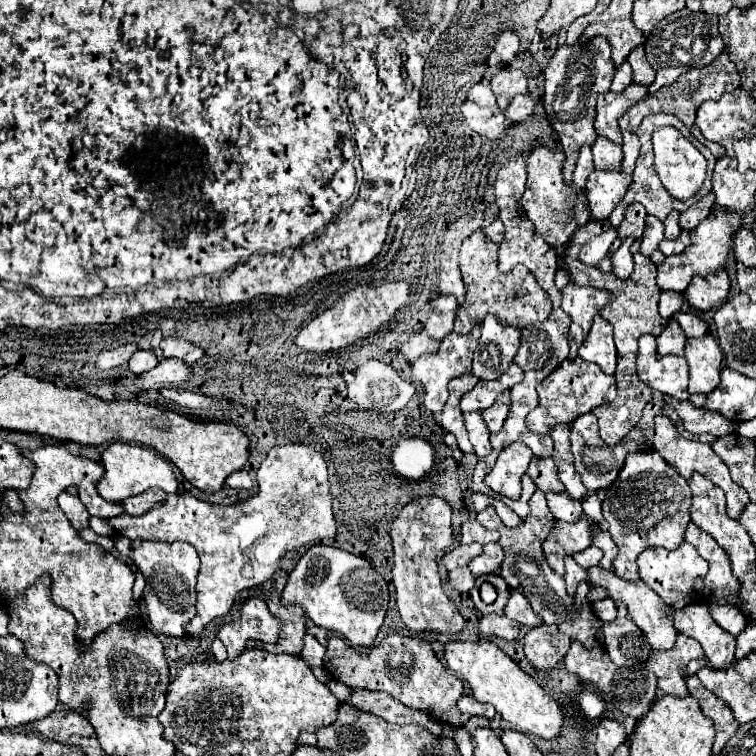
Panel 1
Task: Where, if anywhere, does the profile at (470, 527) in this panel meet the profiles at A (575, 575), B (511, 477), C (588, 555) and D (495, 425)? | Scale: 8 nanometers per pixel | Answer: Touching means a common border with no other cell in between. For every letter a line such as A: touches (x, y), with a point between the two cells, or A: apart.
A: apart
B: apart
C: apart
D: apart

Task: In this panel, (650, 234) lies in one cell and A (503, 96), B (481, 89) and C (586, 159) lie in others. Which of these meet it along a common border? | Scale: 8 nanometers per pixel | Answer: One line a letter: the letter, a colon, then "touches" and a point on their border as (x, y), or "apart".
A: apart
B: apart
C: apart

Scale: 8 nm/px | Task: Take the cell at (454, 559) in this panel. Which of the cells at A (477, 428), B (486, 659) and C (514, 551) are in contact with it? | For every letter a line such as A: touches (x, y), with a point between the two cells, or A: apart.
A: apart
B: apart
C: apart

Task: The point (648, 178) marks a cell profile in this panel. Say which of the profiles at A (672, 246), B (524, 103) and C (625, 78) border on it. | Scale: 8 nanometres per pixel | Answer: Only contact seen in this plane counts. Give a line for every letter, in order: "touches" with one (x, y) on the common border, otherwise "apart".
A: apart
B: apart
C: apart

